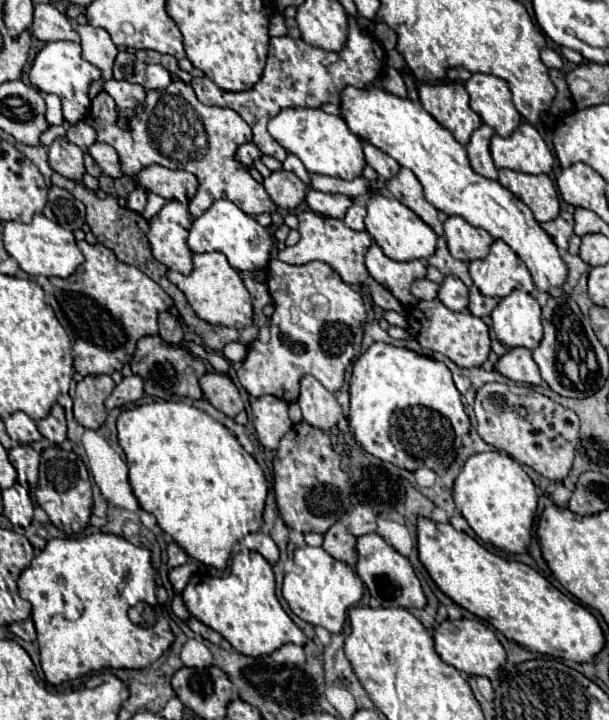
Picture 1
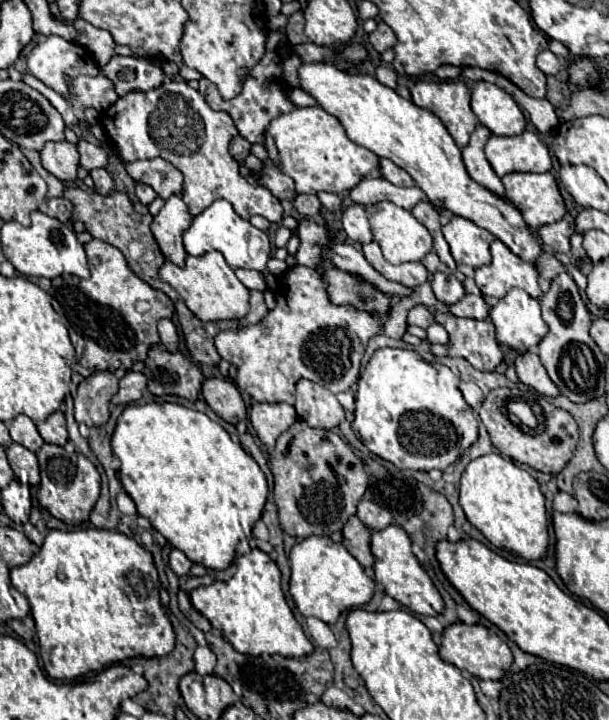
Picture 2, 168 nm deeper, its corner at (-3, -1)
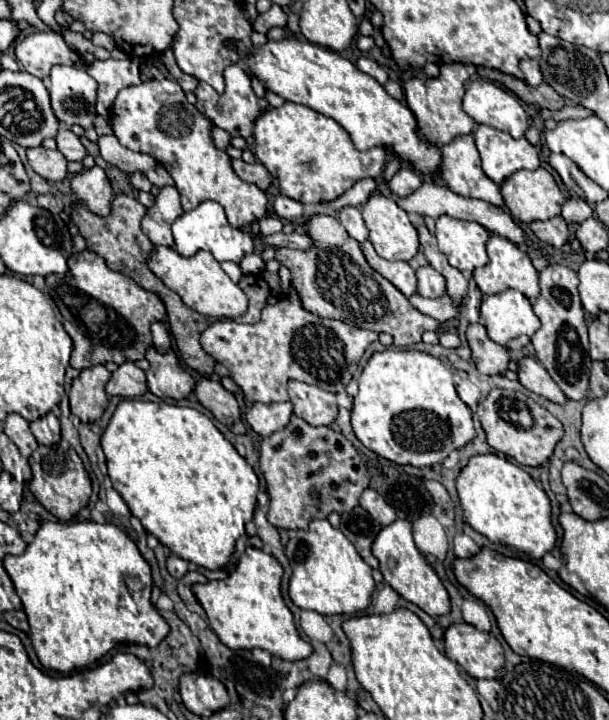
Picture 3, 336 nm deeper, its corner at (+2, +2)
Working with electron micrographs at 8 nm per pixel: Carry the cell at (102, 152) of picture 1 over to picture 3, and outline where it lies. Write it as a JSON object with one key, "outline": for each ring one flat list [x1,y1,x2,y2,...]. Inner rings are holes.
{"outline":[[59,129,55,141,57,141,57,149,65,155,67,161,83,161,87,157,85,145,71,129]]}

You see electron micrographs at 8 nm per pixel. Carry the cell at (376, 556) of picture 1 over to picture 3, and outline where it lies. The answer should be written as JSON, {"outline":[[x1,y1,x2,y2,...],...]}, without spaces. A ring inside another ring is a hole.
{"outline":[[397,519,391,525,383,527,381,533,373,541,373,555,379,561,379,571,383,573,385,583,393,591,397,591,405,601,421,607,431,617,439,617,439,615,449,613,449,609,451,609,449,607,449,595,447,595,441,579,437,577,437,573,431,569,431,565,425,563,423,555,415,547,409,521]]}

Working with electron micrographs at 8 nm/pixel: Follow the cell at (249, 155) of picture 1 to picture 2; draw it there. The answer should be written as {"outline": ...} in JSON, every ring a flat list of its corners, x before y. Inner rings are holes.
{"outline":[[234,136,228,150,230,150,230,154,232,154,234,160,242,162,250,154,250,142,246,138,242,138,242,136]]}

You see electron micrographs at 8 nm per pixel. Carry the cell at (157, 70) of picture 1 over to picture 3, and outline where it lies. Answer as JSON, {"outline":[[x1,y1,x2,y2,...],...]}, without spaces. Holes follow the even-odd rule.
{"outline":[[95,59,85,67,85,71,97,81,97,115,107,117,117,91,129,85,141,83,141,67,131,59]]}

